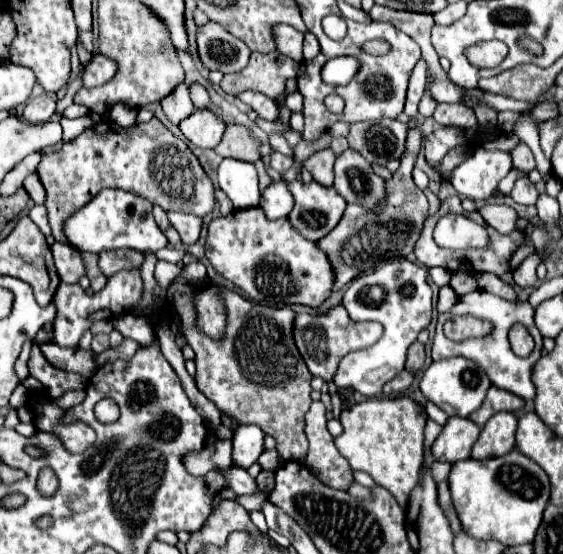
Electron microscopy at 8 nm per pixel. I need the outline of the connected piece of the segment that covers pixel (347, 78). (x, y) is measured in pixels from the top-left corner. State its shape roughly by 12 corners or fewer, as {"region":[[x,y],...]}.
{"region":[[351,56],[331,58],[321,76],[331,86],[349,84],[359,62]]}

